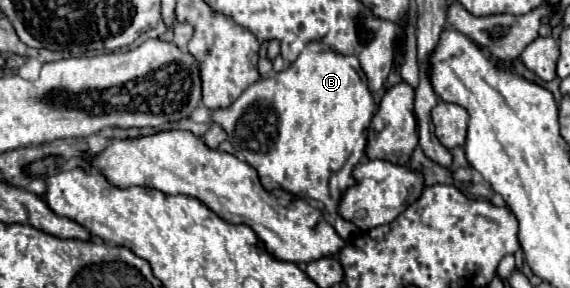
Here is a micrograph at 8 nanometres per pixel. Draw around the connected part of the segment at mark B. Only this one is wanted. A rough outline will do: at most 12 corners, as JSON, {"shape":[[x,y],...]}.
{"shape":[[310,42],[212,112],[266,190],[340,218],[376,110]]}

